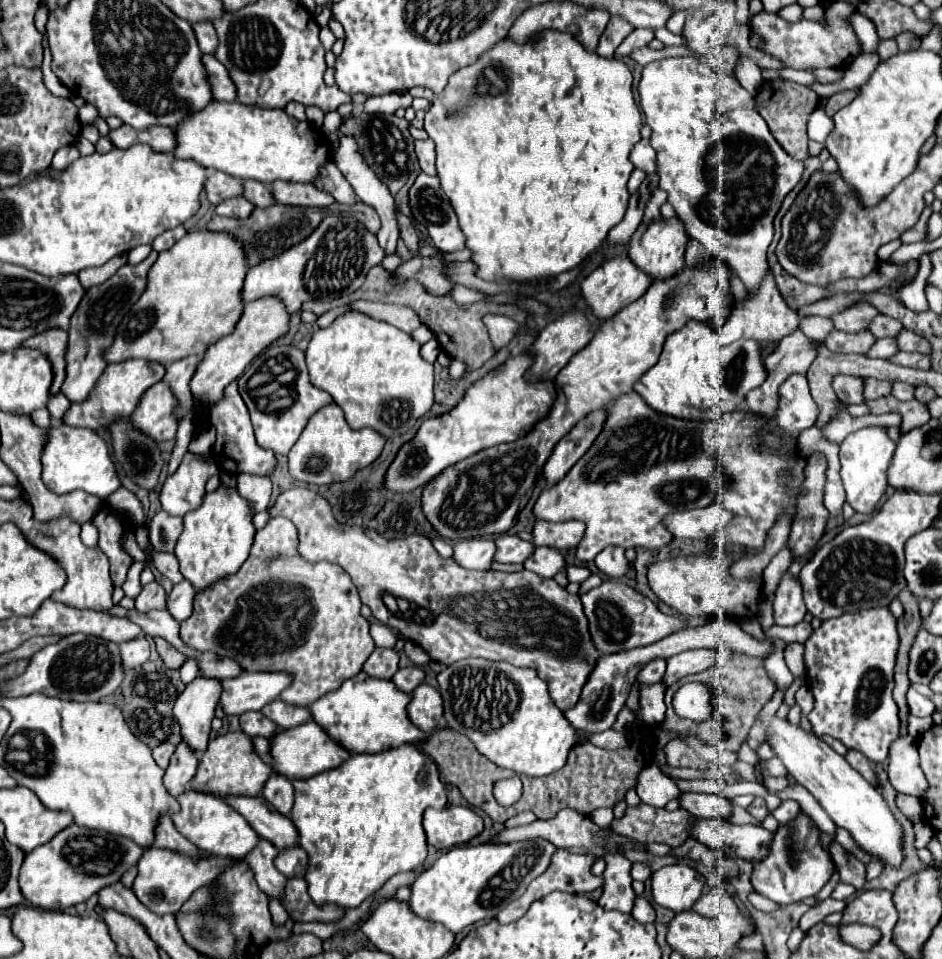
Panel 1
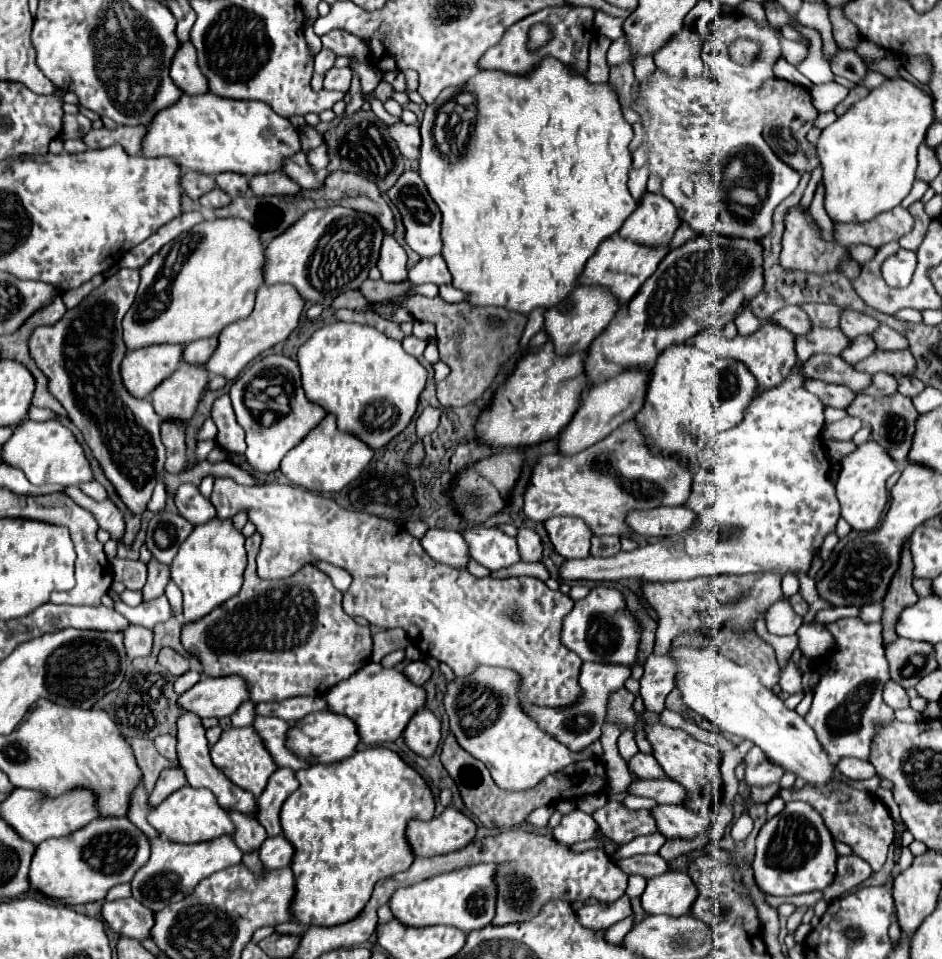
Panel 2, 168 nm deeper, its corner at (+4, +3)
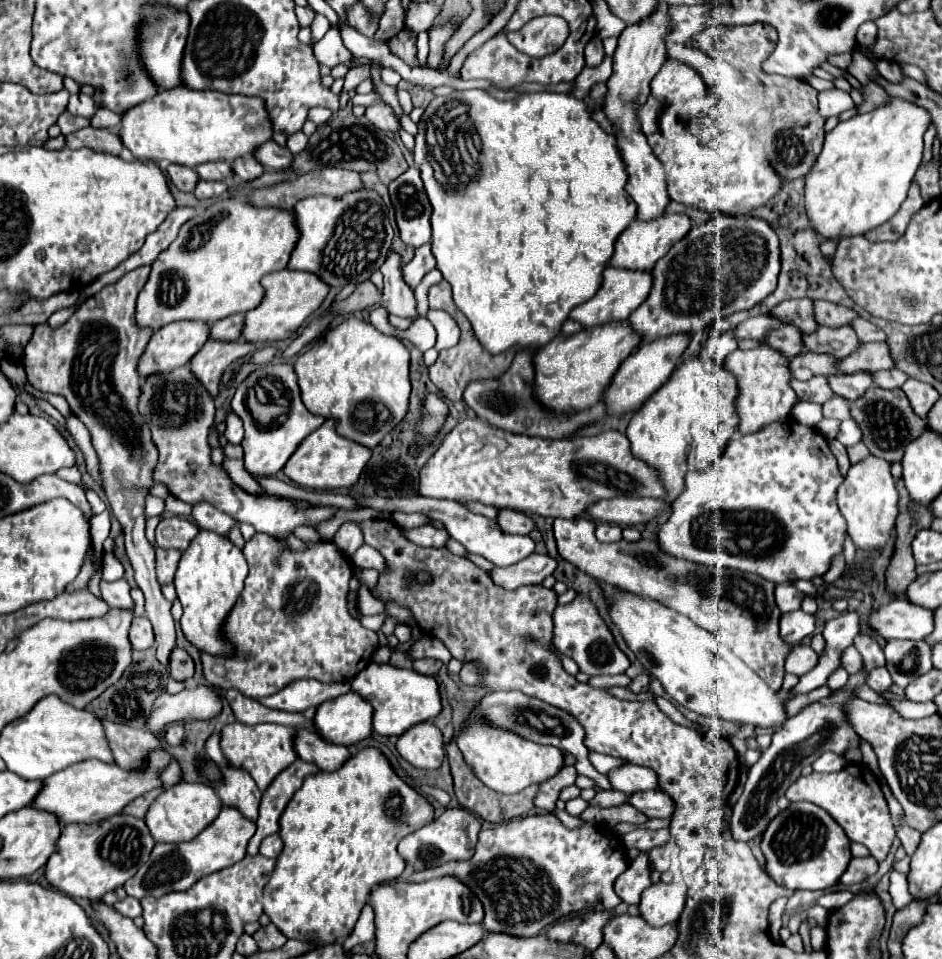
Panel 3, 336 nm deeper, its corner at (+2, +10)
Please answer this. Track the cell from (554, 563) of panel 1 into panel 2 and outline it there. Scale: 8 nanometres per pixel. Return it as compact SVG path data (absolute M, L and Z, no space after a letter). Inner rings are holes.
M518 528L516 540L518 540L520 552L522 552L522 560L540 562L540 558L542 558L542 542L540 542L540 536L532 528Z

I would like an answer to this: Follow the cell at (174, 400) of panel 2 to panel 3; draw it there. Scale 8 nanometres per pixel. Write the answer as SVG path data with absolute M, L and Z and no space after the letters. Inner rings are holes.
M206 341L204 347L190 359L190 369L210 395L218 393L220 377L228 365L256 351L254 343L244 341Z

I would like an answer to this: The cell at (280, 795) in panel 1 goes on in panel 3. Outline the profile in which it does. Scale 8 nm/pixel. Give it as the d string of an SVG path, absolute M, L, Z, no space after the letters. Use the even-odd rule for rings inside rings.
M296 759L288 769L284 769L284 773L280 773L272 781L272 785L262 795L260 817L256 821L258 829L256 829L254 837L248 843L248 855L254 856L258 853L258 847L260 847L260 843L262 843L264 837L278 833L280 815L282 815L284 807L288 805L288 801L292 799L292 795L302 787L304 777L310 775L310 773L316 773L316 771L318 771L316 765L304 763L302 759Z

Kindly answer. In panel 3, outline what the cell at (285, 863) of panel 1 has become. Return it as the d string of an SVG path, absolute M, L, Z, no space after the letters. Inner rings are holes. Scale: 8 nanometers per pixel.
M276 833L276 835L266 837L266 839L262 841L262 845L260 845L260 853L262 853L264 857L276 859L276 857L282 853L282 839L280 839L280 835Z

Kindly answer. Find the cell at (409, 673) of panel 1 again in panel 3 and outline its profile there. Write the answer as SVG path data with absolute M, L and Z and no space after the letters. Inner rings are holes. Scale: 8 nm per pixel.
M414 659L414 671L422 675L436 675L442 667L442 661L436 659Z

